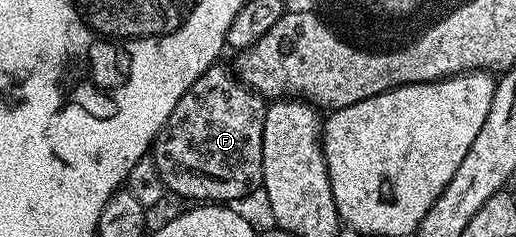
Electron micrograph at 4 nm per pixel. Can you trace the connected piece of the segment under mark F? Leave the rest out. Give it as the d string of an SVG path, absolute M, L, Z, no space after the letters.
M223 63L210 65L193 87L173 107L163 129L155 136L155 166L168 194L188 197L191 203L239 203L242 197L258 190L263 183L263 128L267 105L258 93L252 93L238 76Z

